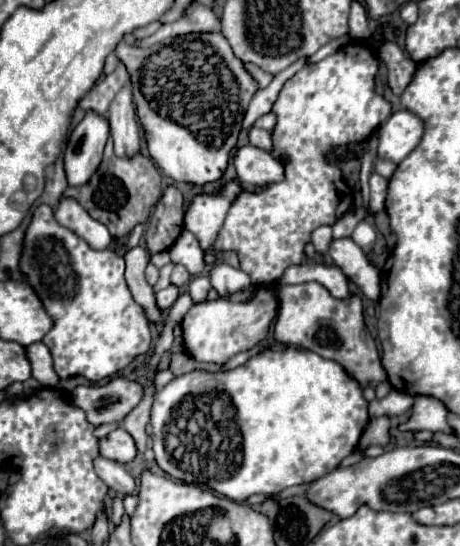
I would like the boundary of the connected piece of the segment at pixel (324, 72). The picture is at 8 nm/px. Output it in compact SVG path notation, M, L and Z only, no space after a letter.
M353 41L323 61L305 65L285 81L271 109L277 117L271 133L275 143L271 155L283 159L285 177L279 183L269 183L259 193L243 191L235 199L217 241L207 251L207 265L217 263L217 253L233 251L239 257L241 271L251 275L253 285L279 283L287 267L303 263L311 231L321 225L333 227L353 207L353 193L341 169L329 163L327 155L341 145L369 139L389 119L391 103L375 93L377 65L369 45Z

